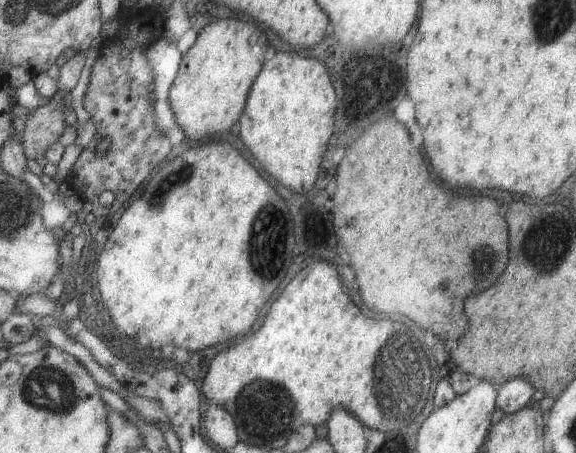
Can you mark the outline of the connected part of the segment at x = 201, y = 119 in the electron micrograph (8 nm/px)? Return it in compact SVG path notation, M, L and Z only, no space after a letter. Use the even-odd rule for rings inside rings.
M236 18L216 20L199 32L196 42L183 54L181 68L169 91L176 124L189 144L206 142L208 134L224 134L242 118L250 88L264 70L268 36L254 22Z

